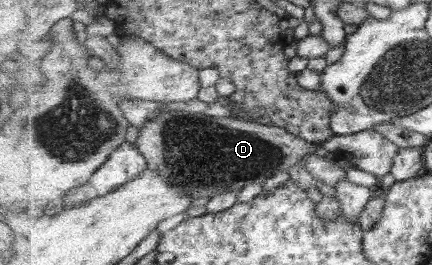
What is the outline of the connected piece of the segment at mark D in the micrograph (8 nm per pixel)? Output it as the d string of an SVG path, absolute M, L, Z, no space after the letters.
M185 110L166 112L147 120L140 128L136 147L148 160L148 168L158 170L174 188L188 192L193 199L213 198L231 190L240 191L250 182L262 184L280 170L289 170L296 164L304 164L306 157L319 149L319 143L307 142L286 128L249 121L246 116L217 118L207 114L193 114Z

